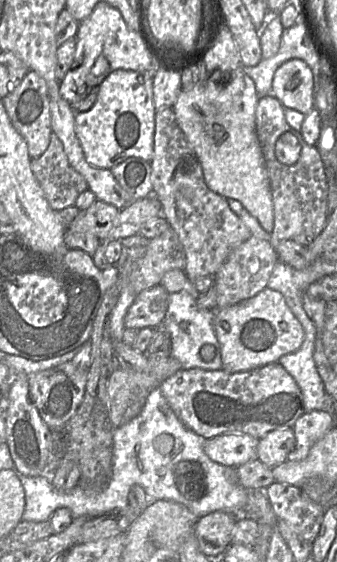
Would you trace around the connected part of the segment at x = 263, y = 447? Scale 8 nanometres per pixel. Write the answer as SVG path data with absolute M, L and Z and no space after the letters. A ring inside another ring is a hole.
M293 427L280 428L269 432L257 445L257 458L269 468L287 460L295 447Z

